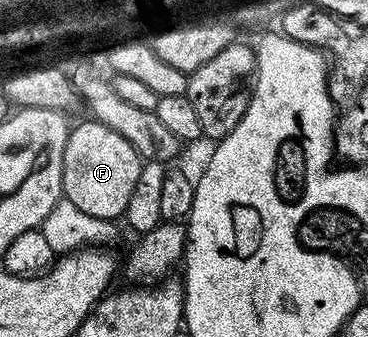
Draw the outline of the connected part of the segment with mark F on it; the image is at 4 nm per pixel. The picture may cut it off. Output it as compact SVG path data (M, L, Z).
M87 119L84 125L70 130L65 143L65 159L63 160L63 197L71 200L88 215L97 219L115 221L122 218L127 211L129 195L133 195L133 187L137 187L137 175L141 175L143 161L117 135L117 131L109 131L100 121Z

